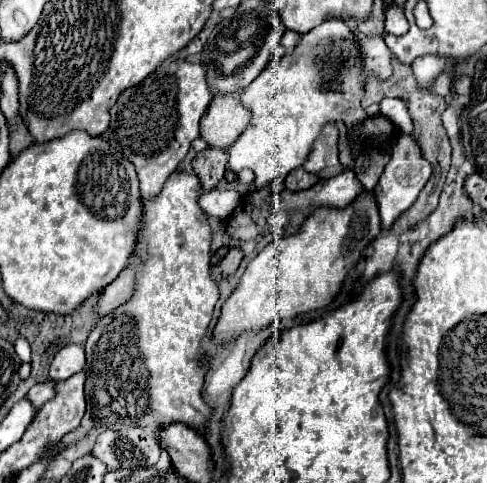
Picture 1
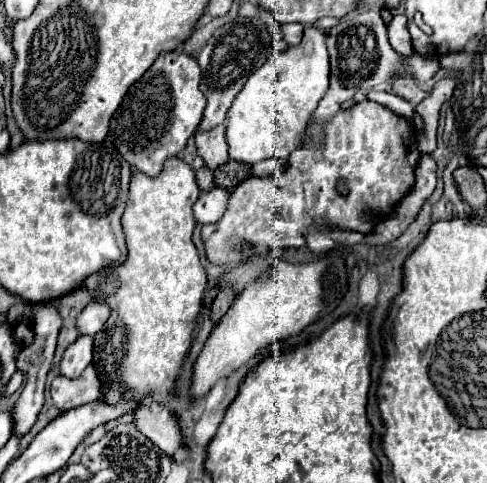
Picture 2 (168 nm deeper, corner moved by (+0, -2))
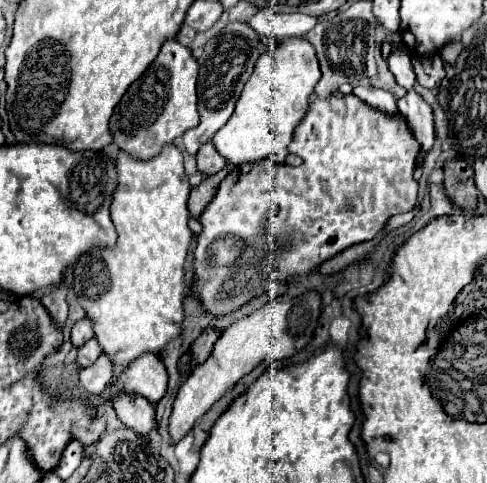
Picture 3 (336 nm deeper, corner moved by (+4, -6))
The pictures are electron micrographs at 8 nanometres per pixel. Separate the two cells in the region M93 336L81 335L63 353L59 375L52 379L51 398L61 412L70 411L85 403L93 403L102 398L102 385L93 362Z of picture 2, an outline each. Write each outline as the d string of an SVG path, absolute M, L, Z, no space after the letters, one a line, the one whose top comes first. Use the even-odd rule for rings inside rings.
M81 335L63 353L59 366L59 375L74 379L84 372L93 362L93 336Z
M93 363L88 365L79 377L69 379L58 375L51 382L51 398L61 412L70 411L102 398L101 381Z

